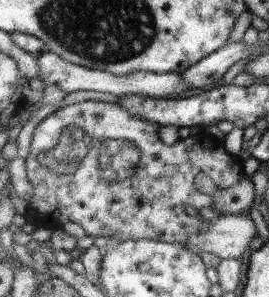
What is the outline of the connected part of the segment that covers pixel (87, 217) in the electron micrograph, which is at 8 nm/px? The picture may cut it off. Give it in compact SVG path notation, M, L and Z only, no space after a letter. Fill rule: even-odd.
M84 100L82 102L77 102L64 106L63 109L56 109L54 113L51 113L45 117L40 123L36 125L33 132L33 139L31 139L31 144L29 147L29 155L25 159L25 170L27 173L27 180L33 188L32 196L30 201L27 202L26 214L33 216L35 222L37 222L37 227L47 227L49 230L54 231L54 229L59 229L62 223L66 221L72 221L73 223L78 223L86 235L91 238L94 237L107 237L111 238L111 244L117 245L122 243L123 240L138 240L138 239L157 239L157 241L169 242L172 244L183 243L187 237L193 237L193 235L199 235L199 233L205 233L209 229L209 222L201 220L200 218L187 215L185 210L185 205L192 205L196 210L212 205L212 200L209 196L199 193L193 185L193 179L197 173L203 173L215 184L216 188L228 189L229 187L236 185L242 178L247 178L244 174L242 167L242 161L233 155L229 155L224 151L223 141L215 139L208 133L203 131L194 131L183 133L181 140L171 146L165 146L158 139L158 130L160 127L150 123L149 121L142 121L134 117L133 114L128 113L123 106L119 106L116 103Z

